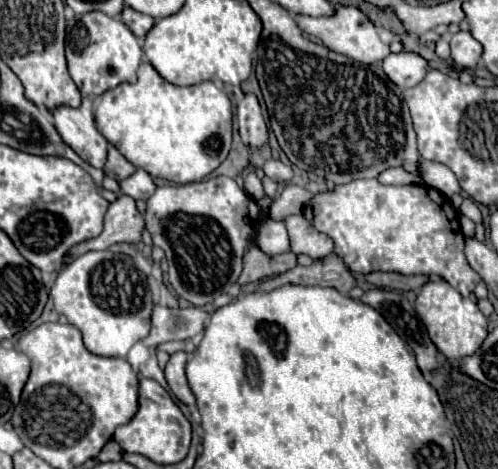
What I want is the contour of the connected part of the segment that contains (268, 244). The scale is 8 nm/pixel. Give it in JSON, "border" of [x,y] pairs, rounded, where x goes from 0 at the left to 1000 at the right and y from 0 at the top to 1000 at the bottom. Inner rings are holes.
{"border":[[[532,465],[520,478],[520,499],[516,499],[516,520],[532,542],[568,542],[576,537],[576,486],[568,473]]]}

